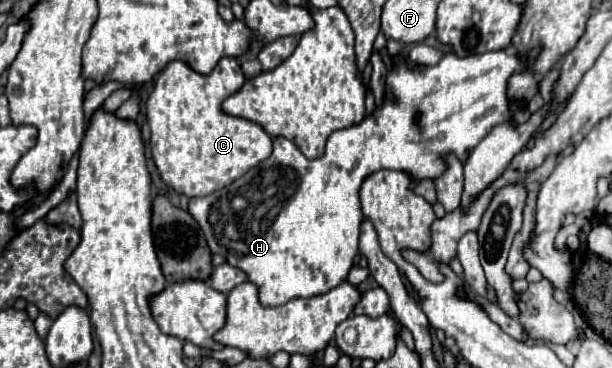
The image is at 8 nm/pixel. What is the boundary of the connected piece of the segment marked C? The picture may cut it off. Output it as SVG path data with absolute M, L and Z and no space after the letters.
M224 57L208 75L200 75L184 61L172 61L158 75L146 101L152 158L160 177L176 193L188 197L210 195L272 153L272 137L258 125L222 111L222 101L240 91L246 77L236 57Z

